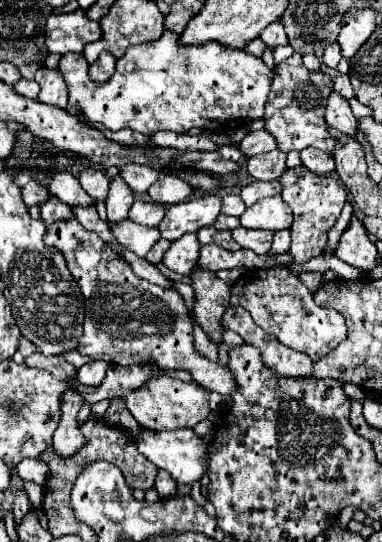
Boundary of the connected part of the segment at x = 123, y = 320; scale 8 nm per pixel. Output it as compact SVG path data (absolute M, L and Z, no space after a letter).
M78 220L52 224L44 242L56 246L64 254L68 270L84 294L86 320L76 352L118 366L152 362L166 372L186 370L200 386L222 396L236 390L234 378L226 366L210 362L196 352L186 302L174 288L162 288L136 278L132 268L108 244L84 230Z

